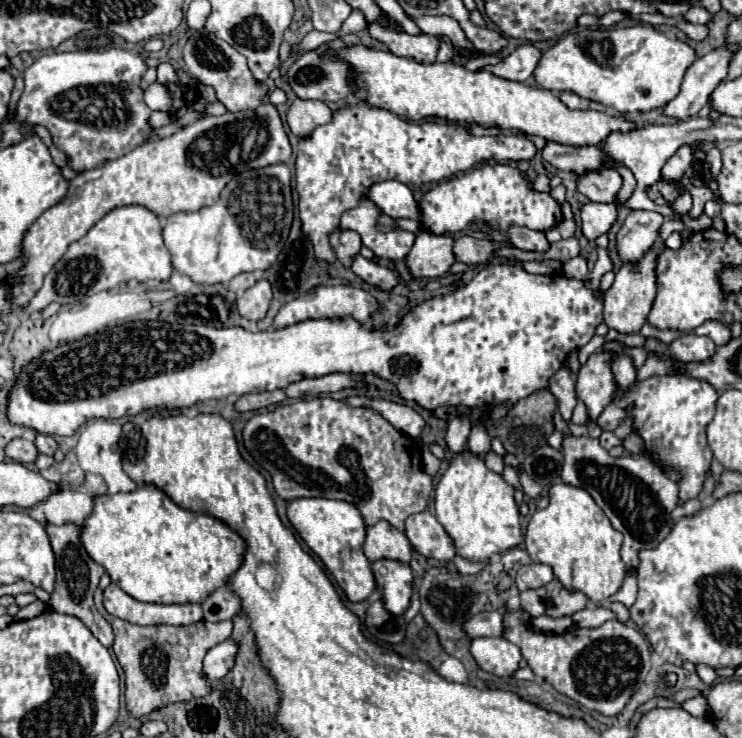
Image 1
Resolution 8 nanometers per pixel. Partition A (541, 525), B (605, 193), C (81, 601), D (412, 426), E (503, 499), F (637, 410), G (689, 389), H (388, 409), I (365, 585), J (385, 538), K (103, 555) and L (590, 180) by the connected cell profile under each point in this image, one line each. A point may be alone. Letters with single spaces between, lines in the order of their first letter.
A
B L
C
D H
E
F G
I
J
K

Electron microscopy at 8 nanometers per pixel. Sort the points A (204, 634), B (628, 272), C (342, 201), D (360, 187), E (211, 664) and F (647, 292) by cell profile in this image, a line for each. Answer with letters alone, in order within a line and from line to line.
A
B F
C D
E

